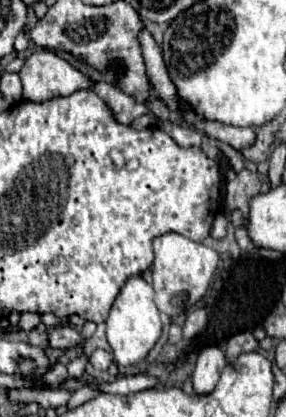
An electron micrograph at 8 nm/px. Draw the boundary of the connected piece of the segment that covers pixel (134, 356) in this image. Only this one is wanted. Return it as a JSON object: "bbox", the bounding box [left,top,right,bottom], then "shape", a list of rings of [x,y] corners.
{"bbox":[106,276,162,366],"shape":[[[142,276],[128,278],[122,284],[110,308],[110,316],[106,320],[106,338],[108,338],[108,344],[112,346],[114,360],[122,366],[140,362],[150,352],[150,348],[156,344],[156,340],[160,338],[160,332],[162,332],[162,322],[160,322],[160,312],[154,306],[152,286]]]}

